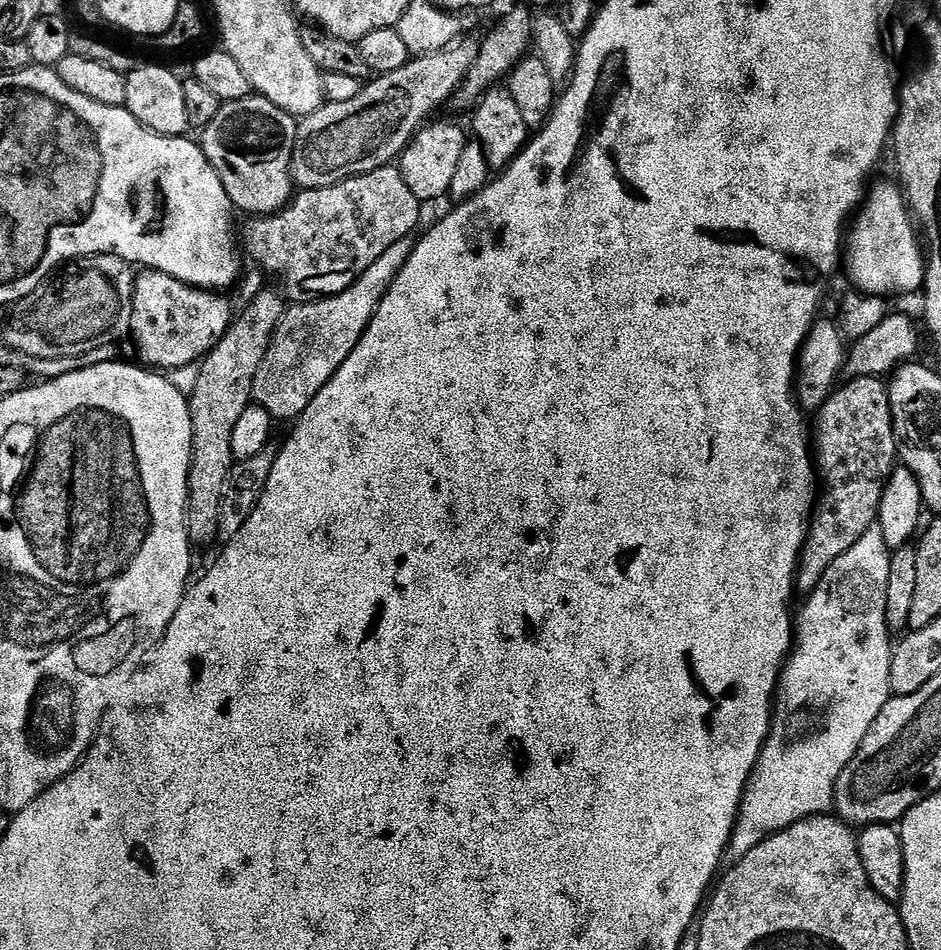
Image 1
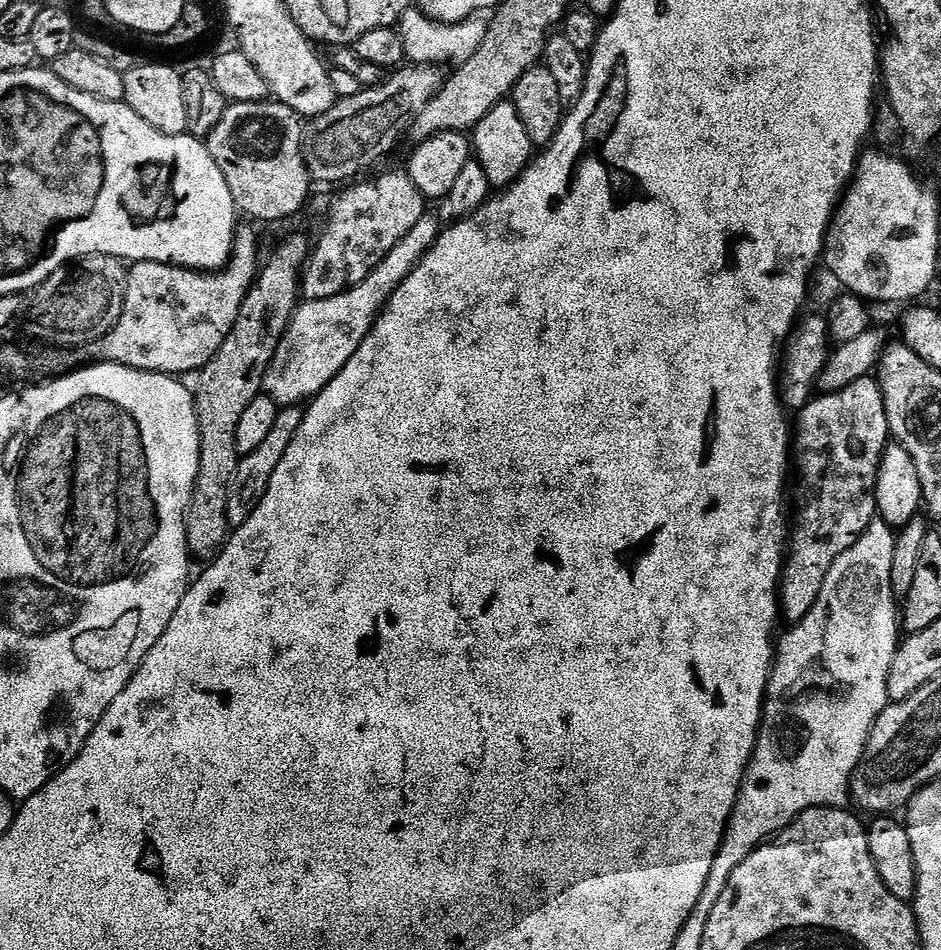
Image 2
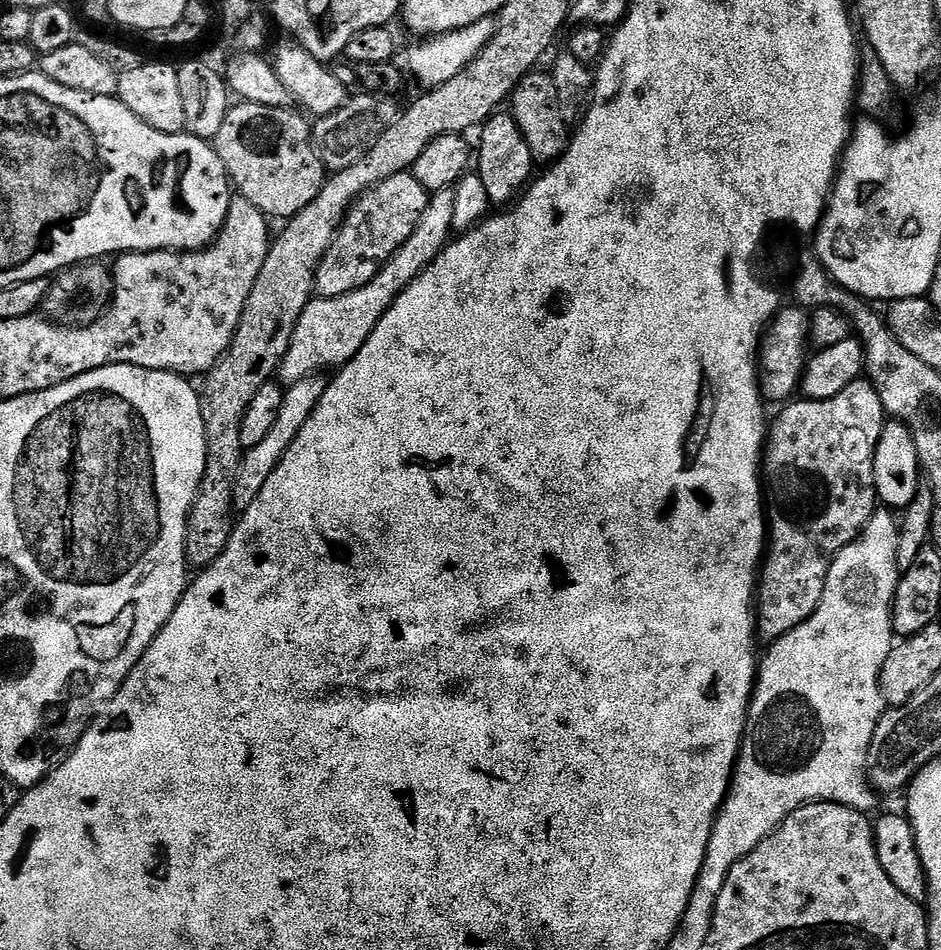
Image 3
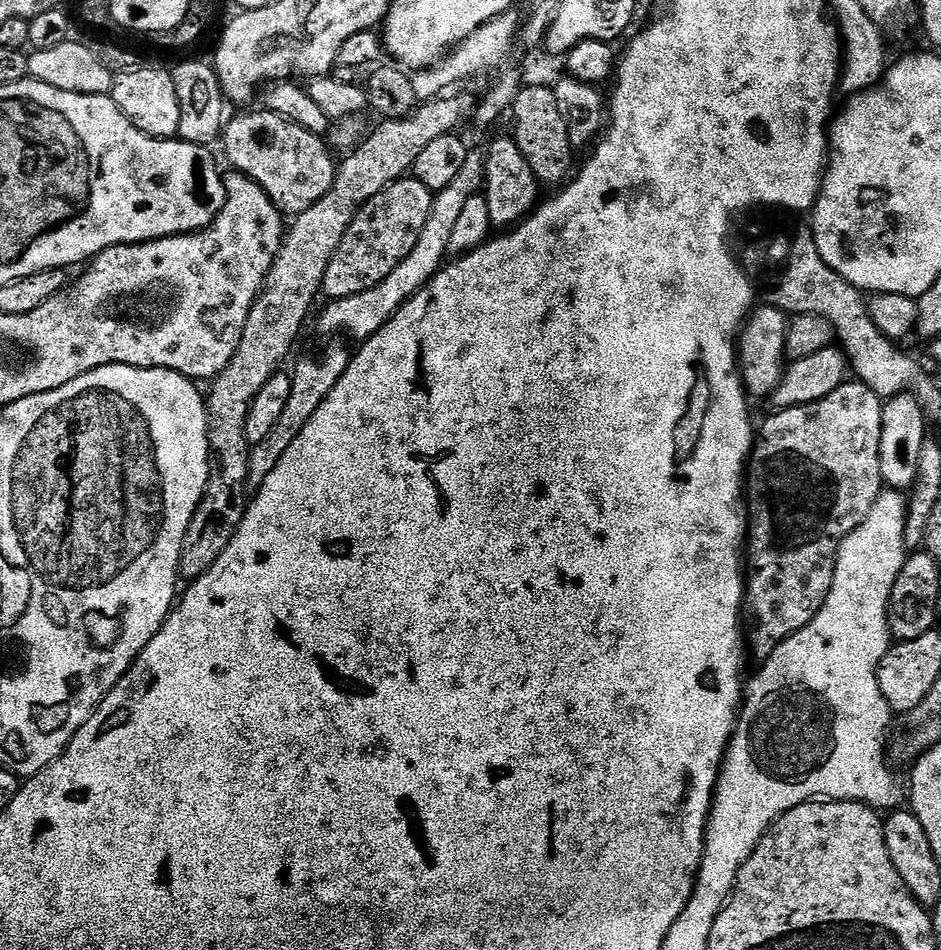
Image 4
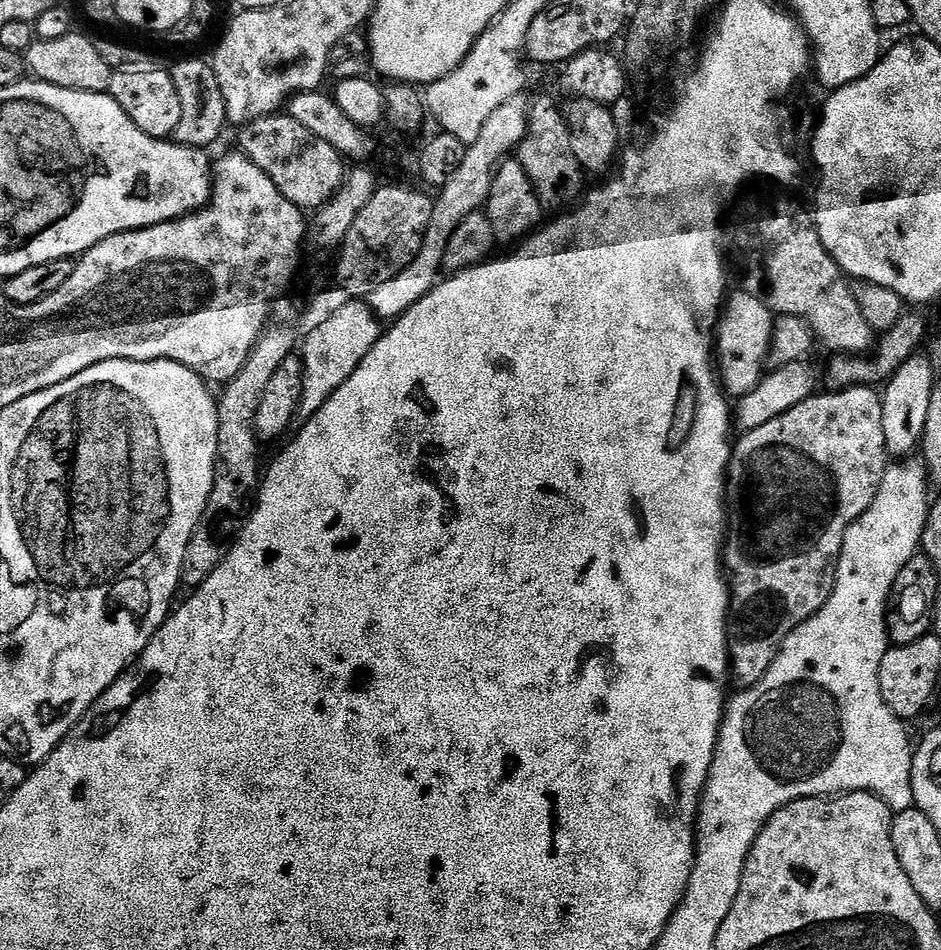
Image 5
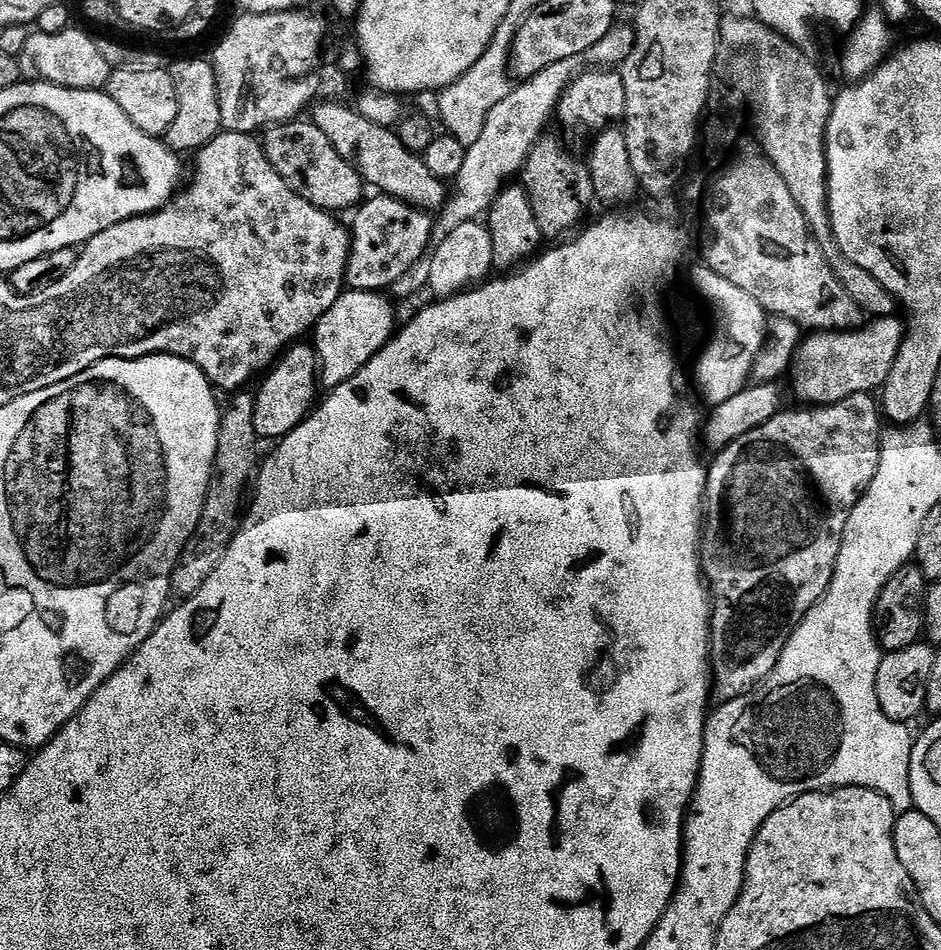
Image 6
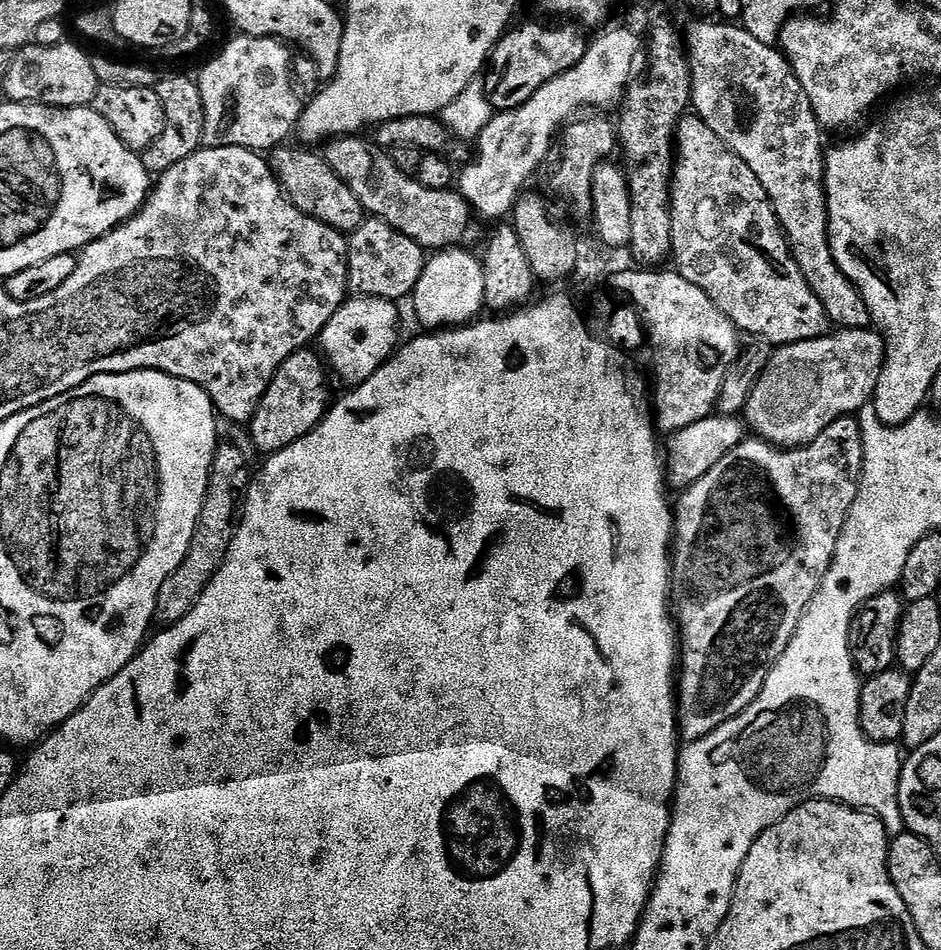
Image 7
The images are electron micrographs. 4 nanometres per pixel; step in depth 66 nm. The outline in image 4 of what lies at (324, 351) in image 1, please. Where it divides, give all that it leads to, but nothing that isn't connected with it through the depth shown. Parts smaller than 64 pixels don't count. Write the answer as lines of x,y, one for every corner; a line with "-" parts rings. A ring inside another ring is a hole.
476,150
469,151
461,172
454,177
454,182
450,182
446,190
433,195
429,218
422,226
422,234
414,250
410,250
410,254
402,258
402,262
395,270
386,274
386,278
377,288
371,288
362,294
341,296
328,302
332,304
326,305
324,313
320,316
321,330
349,332
356,342
363,342
374,335
415,292
421,292
428,285
428,281
440,271
448,256
450,230
454,230
454,222
458,222
458,214
462,214
462,206
466,206
468,199
477,195
483,186
484,156
476,153

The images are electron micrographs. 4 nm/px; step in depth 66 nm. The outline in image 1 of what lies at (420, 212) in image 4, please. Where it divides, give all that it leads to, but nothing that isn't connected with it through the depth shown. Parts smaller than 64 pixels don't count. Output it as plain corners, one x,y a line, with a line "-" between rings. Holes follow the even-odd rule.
399,167
379,168
361,176
351,176
334,186
297,191
279,215
257,215
249,219
244,244
258,267
284,275
282,292
289,301
307,302
345,292
386,254
386,250
390,250
390,246
394,246
394,242
409,239
420,220
420,208
422,201
410,194
410,186
406,186

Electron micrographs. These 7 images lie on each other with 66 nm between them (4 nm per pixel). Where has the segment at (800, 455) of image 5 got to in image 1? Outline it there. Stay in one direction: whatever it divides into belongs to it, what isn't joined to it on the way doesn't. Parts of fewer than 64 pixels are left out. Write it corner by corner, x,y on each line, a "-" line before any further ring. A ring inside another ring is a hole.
857,376
841,383
831,398
822,405
814,416
814,463
822,491
816,501
812,523
808,526
808,537
800,551
800,566
796,570
794,585
797,593
810,594
822,582
826,570
866,530
870,530
880,514
880,503
884,493
884,483
898,464
898,445
892,425
892,407
888,397
888,385
878,376

